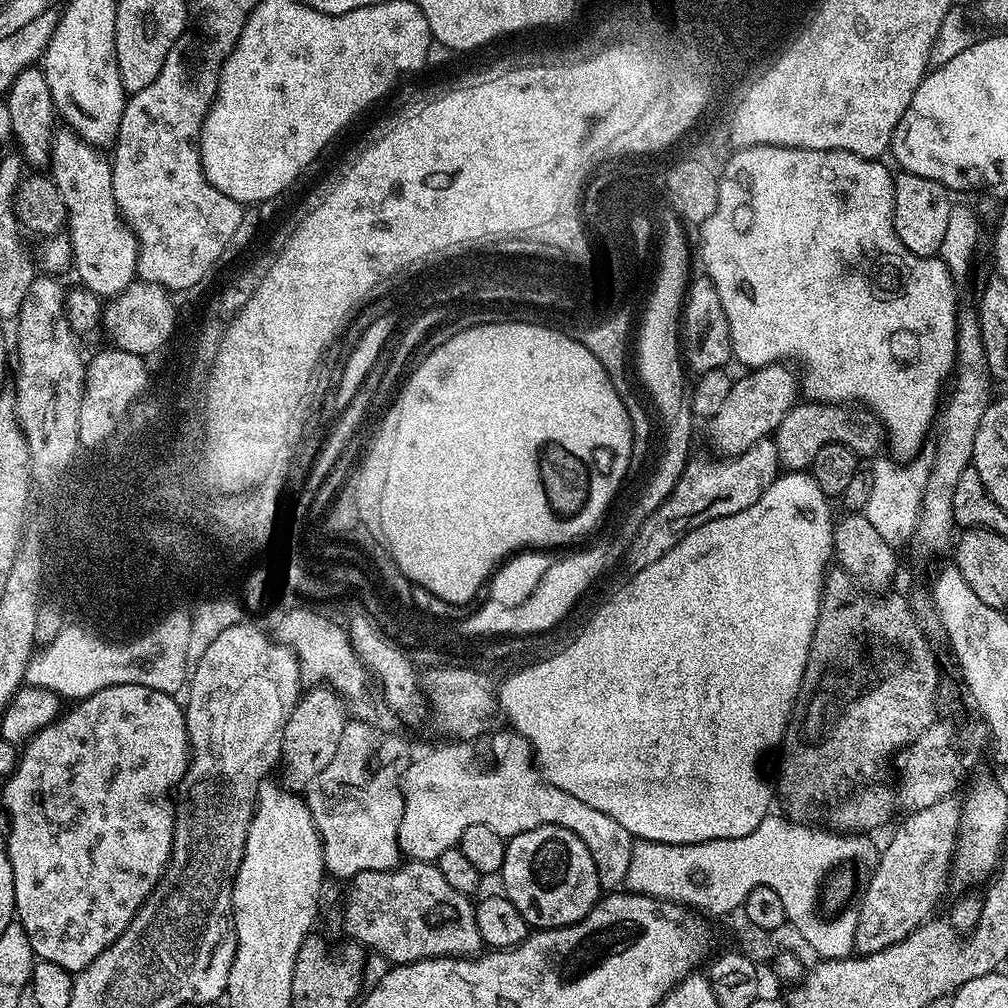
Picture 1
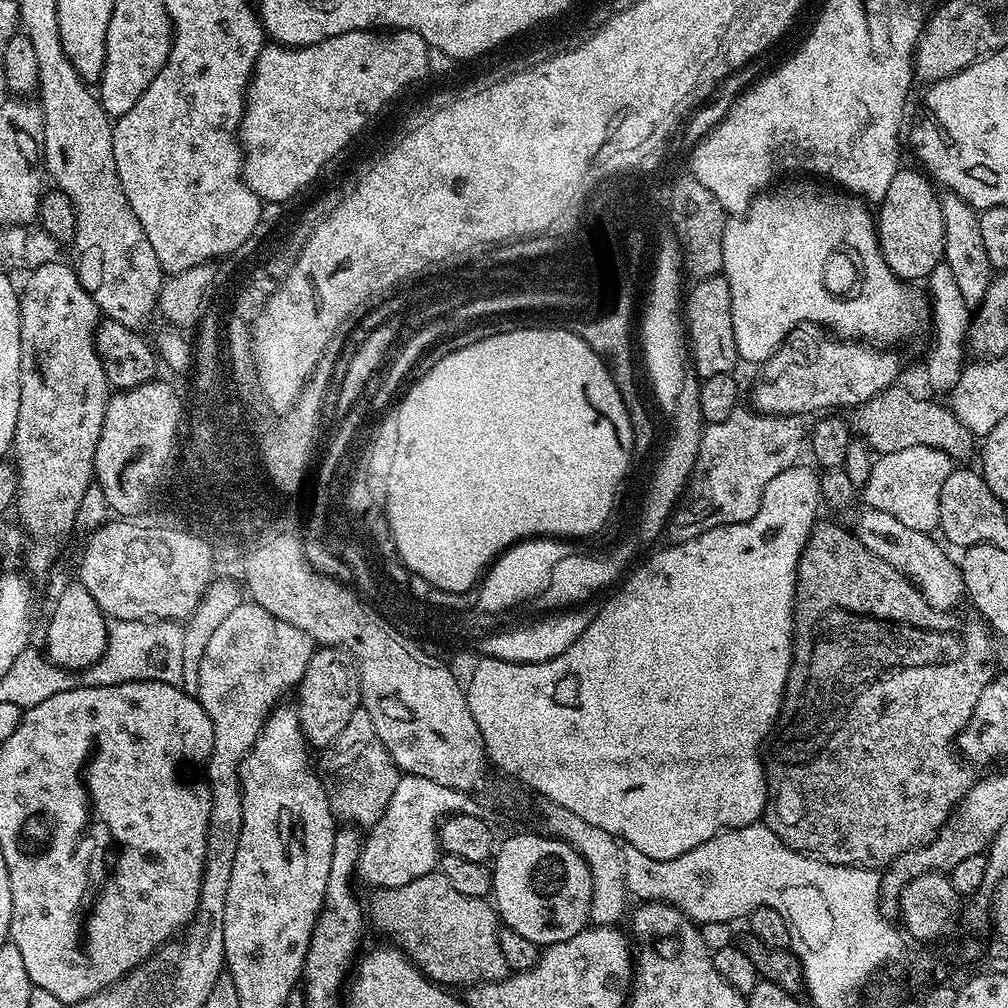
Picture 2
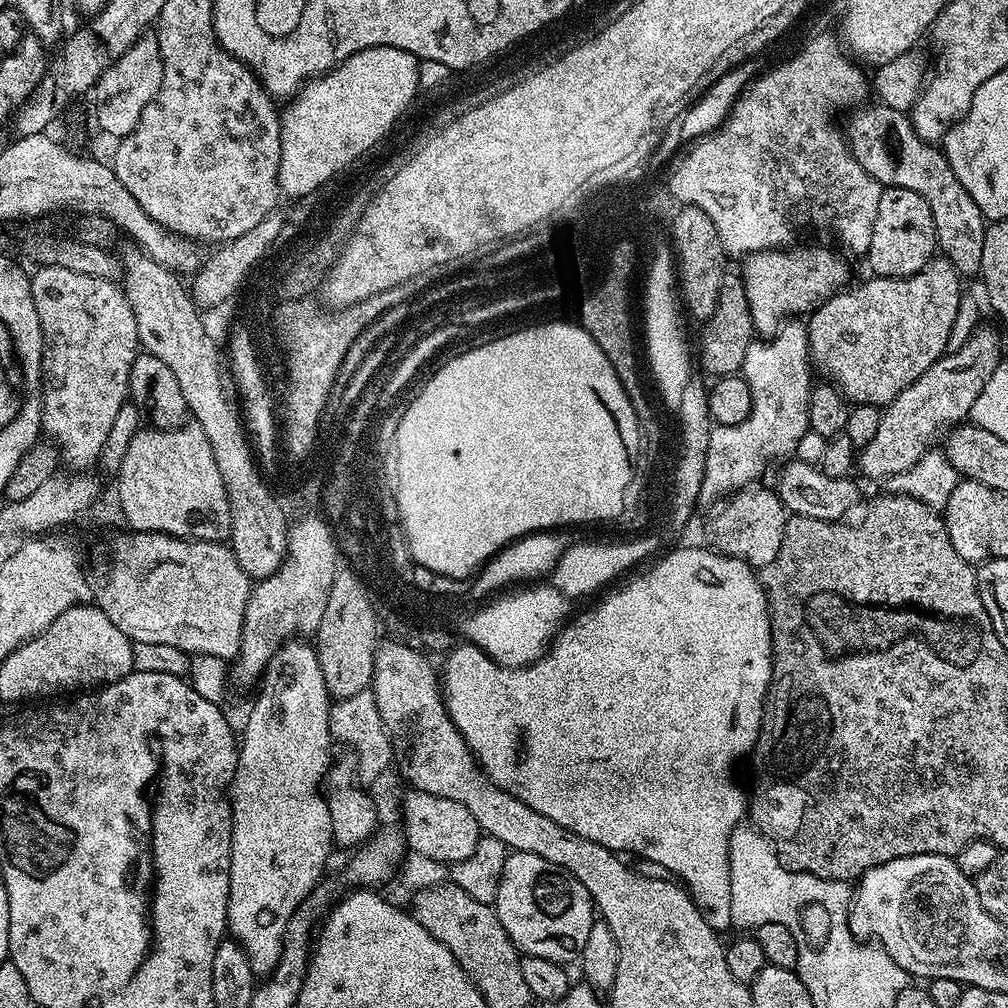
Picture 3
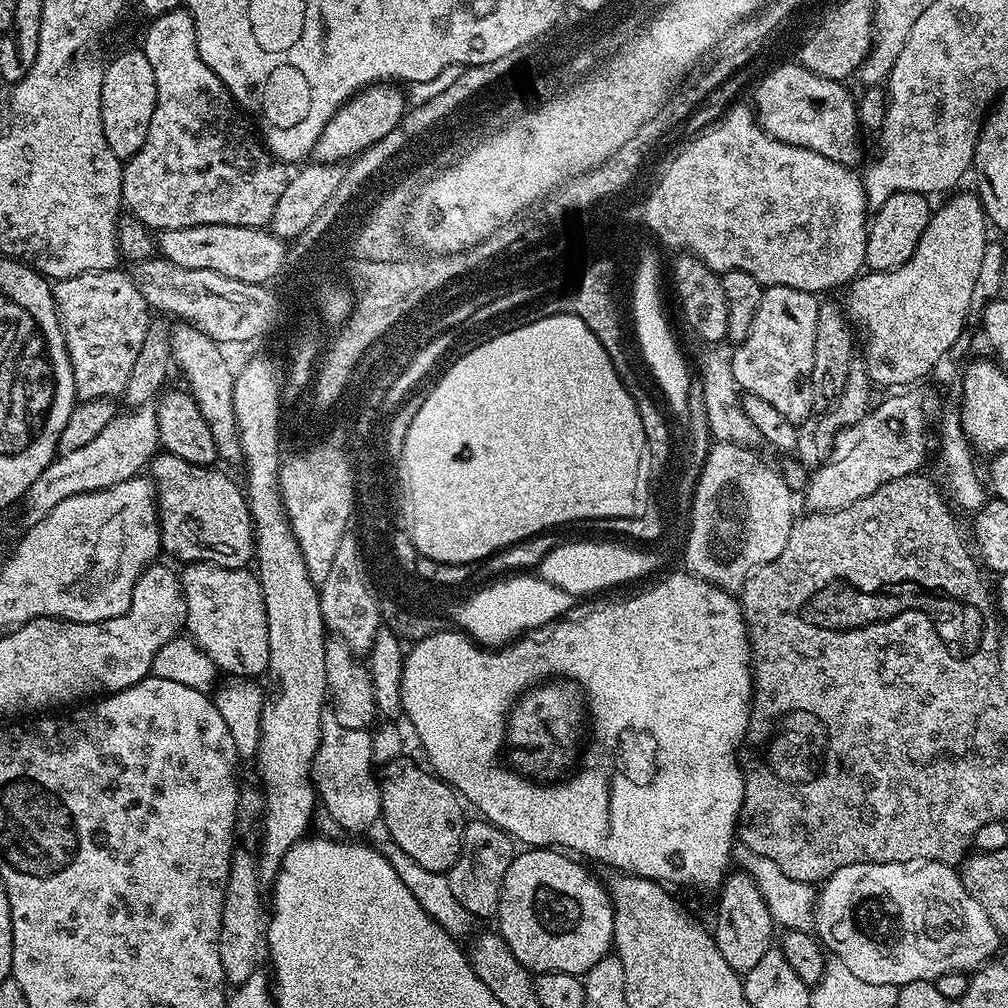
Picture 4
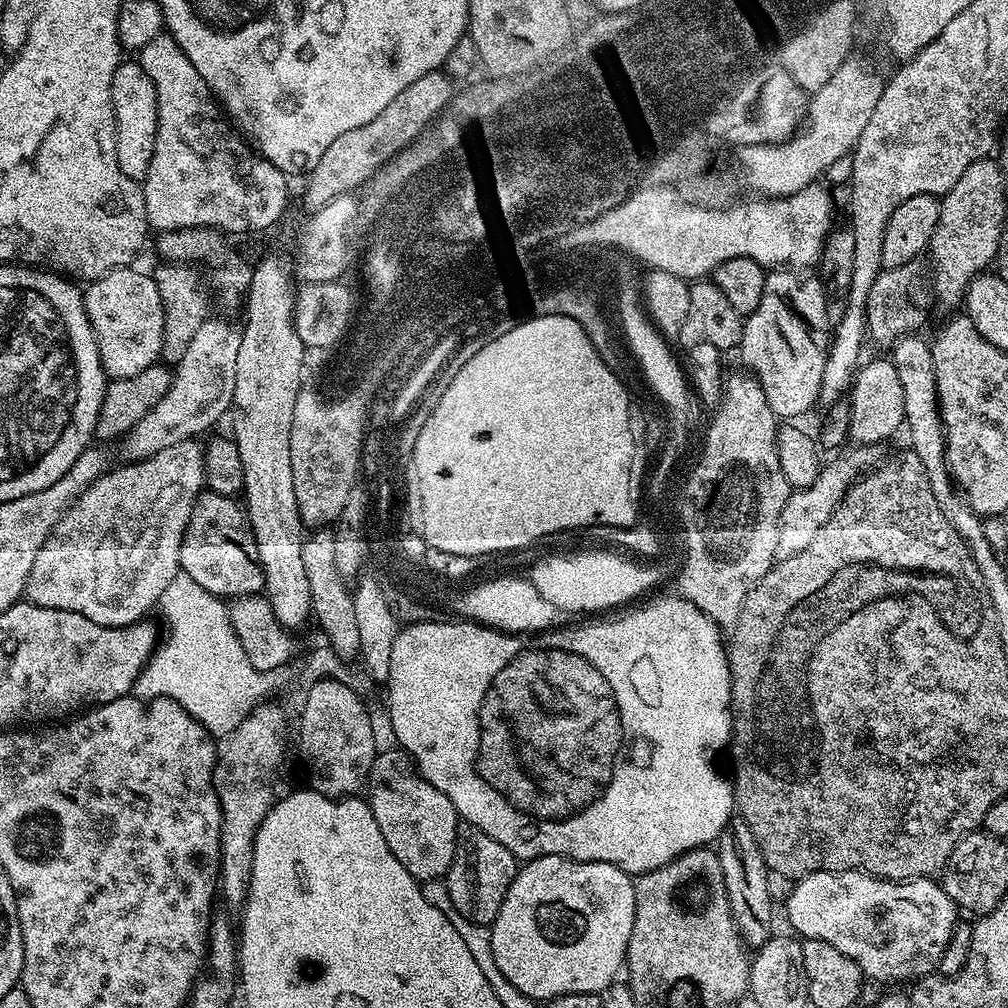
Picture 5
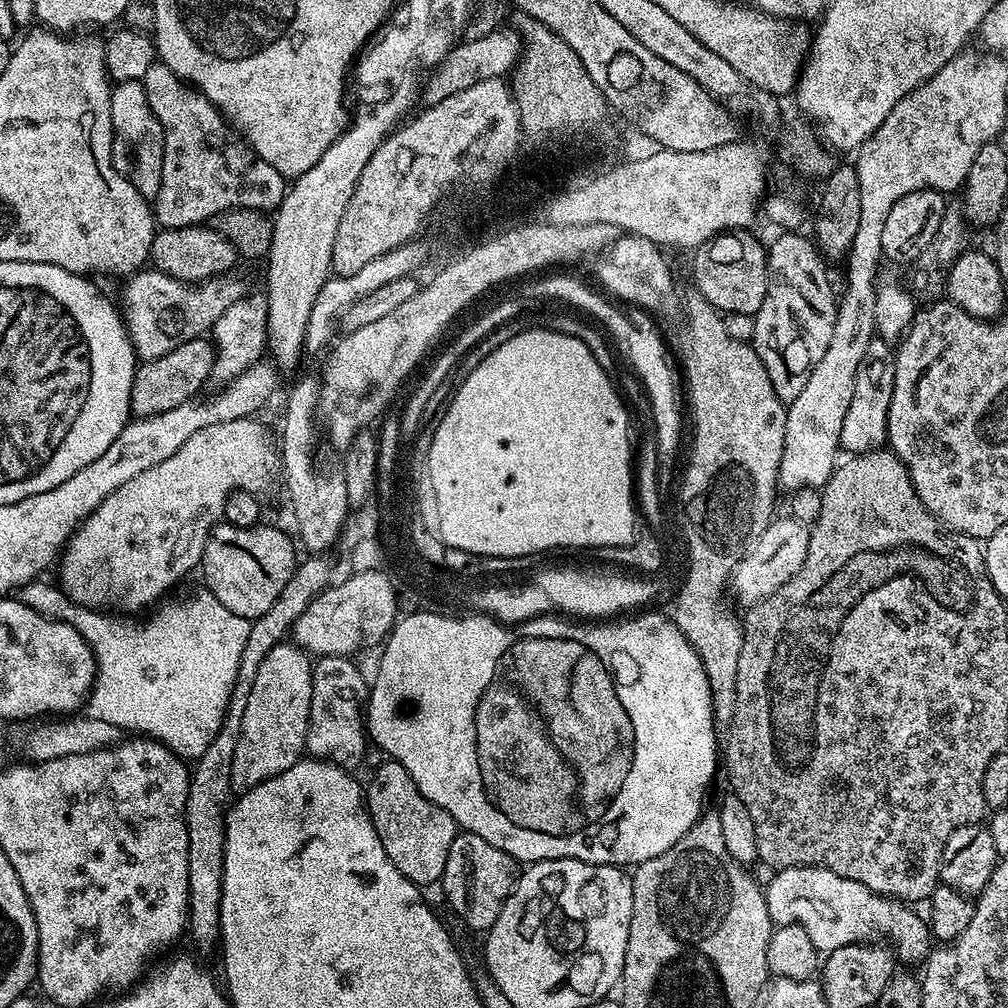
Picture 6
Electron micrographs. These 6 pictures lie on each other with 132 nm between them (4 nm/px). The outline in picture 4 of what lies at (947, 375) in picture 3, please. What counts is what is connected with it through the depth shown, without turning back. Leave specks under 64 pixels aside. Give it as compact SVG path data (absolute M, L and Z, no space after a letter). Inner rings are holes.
M912 390L889 396L892 397L881 404L879 401L856 425L852 445L837 460L822 465L813 476L811 473L807 477L802 495L811 511L837 512L858 502L858 498L866 498L866 494L874 494L878 486L923 469L920 467L928 456L928 416L924 404Z

